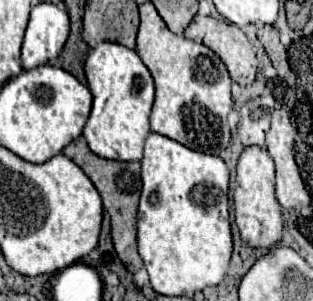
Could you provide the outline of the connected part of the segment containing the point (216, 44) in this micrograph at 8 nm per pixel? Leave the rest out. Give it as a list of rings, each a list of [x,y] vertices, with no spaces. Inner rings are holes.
[[[196,16],[190,26],[184,30],[184,36],[190,40],[198,40],[204,46],[208,46],[210,50],[214,50],[214,54],[218,54],[218,58],[226,64],[230,76],[234,82],[238,82],[240,86],[248,86],[254,82],[256,76],[256,68],[258,68],[258,60],[256,60],[256,52],[254,46],[248,42],[246,34],[234,26],[232,22],[224,22],[224,20],[216,20],[212,16]]]

